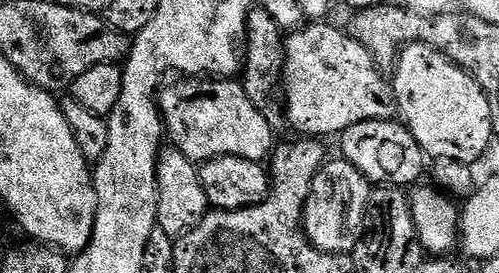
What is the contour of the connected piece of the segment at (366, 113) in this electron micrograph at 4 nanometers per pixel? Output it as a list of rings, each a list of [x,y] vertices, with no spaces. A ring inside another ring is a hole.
[[[311,21],[289,31],[284,38],[280,90],[284,95],[286,120],[302,133],[299,135],[314,140],[325,139],[325,134],[341,136],[352,124],[391,120],[398,114],[394,87],[387,75],[386,78],[382,75],[385,73],[368,48],[357,42],[353,33],[346,31],[345,34],[328,23]]]

